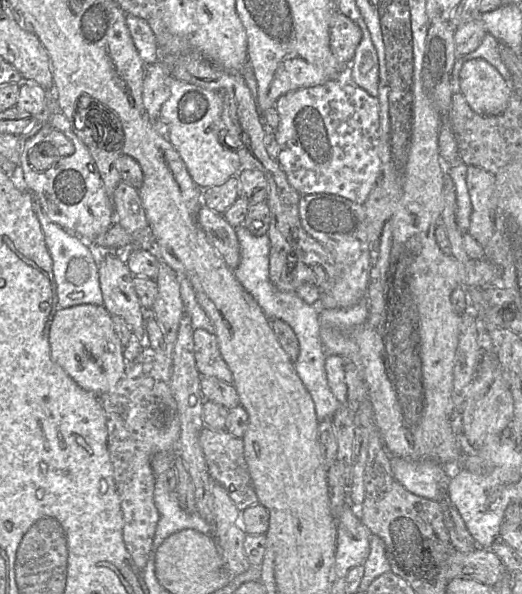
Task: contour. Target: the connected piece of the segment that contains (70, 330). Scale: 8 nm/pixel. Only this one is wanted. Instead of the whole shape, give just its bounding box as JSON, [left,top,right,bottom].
[49,304,128,397]

